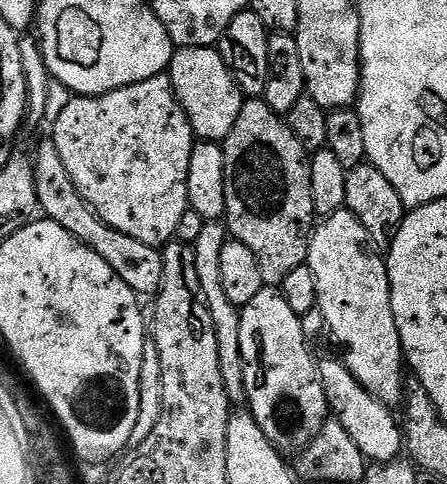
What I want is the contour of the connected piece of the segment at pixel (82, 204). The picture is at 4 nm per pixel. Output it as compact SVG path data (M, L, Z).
M45 138L38 146L33 169L37 187L37 207L43 213L44 219L55 221L59 226L63 226L63 230L67 230L67 234L79 238L79 242L95 250L95 254L99 254L99 258L103 258L103 262L107 262L107 266L111 266L111 270L115 270L115 274L119 274L119 278L123 278L123 282L127 282L127 286L131 286L131 290L137 293L138 297L156 297L163 282L161 252L107 226L94 214L89 203L79 194L79 190L75 190L75 182L71 182L67 166L63 166L63 158L59 158L59 150L55 150L52 138Z

